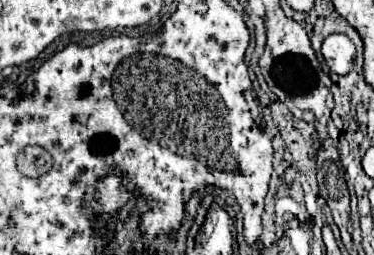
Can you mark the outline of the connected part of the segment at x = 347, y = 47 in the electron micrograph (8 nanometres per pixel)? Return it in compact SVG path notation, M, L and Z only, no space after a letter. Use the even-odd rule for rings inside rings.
M329 35L323 41L323 57L327 67L337 75L347 75L353 69L355 61L355 45L347 35Z

